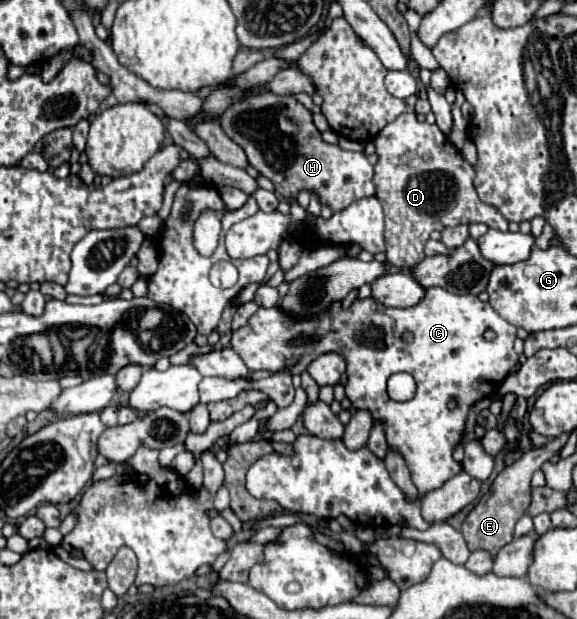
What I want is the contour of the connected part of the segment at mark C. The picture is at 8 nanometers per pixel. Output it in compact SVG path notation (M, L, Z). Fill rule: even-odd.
M429 288L425 298L413 308L389 308L373 298L355 300L349 308L343 308L341 302L333 302L321 316L311 320L297 320L281 312L279 306L263 308L249 318L249 322L233 332L231 348L245 360L249 370L269 370L269 372L289 372L301 374L317 354L337 352L345 356L347 364L347 398L355 410L369 410L373 422L381 422L385 428L385 438L389 448L397 448L409 464L411 480L417 486L419 494L427 494L439 488L443 482L461 472L461 464L453 460L453 448L461 442L465 434L465 422L473 402L479 402L499 390L507 374L517 366L519 356L513 350L517 338L517 328L503 320L487 302L481 302L477 296L451 294L445 288ZM493 328L497 338L487 342L483 332ZM407 372L415 378L417 390L415 396L407 402L395 402L387 396L387 380L391 374ZM457 398L457 408L449 410L447 400Z

